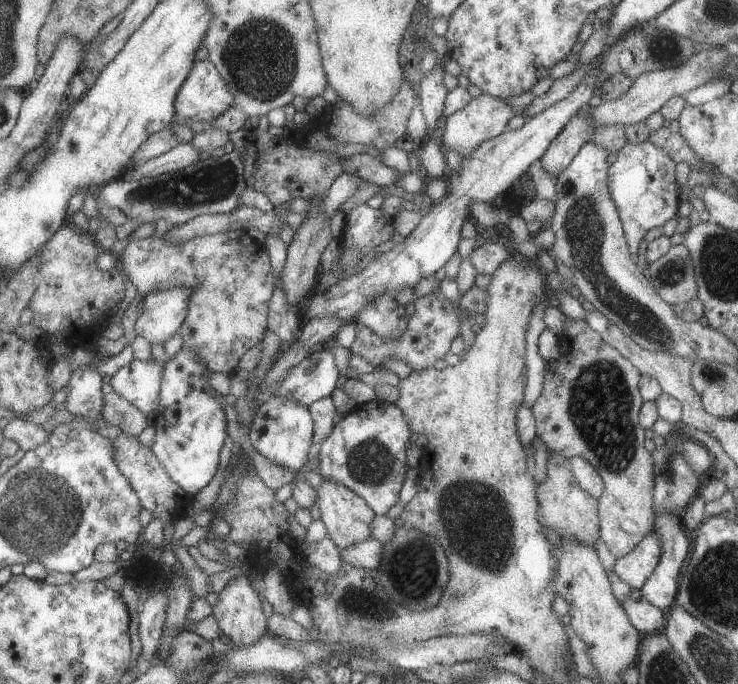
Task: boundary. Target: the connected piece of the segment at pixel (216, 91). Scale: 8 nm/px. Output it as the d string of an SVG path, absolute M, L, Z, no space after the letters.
M194 61L177 91L175 116L179 120L191 118L193 121L210 123L233 106L233 96L211 61Z

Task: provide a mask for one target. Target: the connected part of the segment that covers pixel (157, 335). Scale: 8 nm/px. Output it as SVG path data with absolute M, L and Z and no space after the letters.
M187 286L147 293L142 300L141 314L134 324L135 334L145 338L151 346L162 346L183 324L191 293Z

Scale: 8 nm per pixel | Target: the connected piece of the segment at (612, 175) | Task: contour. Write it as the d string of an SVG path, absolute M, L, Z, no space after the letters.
M648 140L641 144L627 142L617 151L615 158L615 161L607 167L607 186L616 206L630 255L635 259L637 246L639 246L639 242L645 233L655 226L663 226L677 212L680 196L675 187L676 162L673 162L665 152L661 152L657 146L653 146Z

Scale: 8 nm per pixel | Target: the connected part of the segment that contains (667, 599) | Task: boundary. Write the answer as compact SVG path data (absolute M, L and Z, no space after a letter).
M654 514L650 533L655 534L659 538L661 556L657 560L657 566L653 568L651 574L649 574L649 578L641 586L639 592L641 592L641 596L651 606L667 612L675 603L674 600L678 587L677 576L679 576L679 568L681 568L681 564L683 564L683 560L685 560L685 556L689 552L689 538L685 538L681 515L677 514Z

